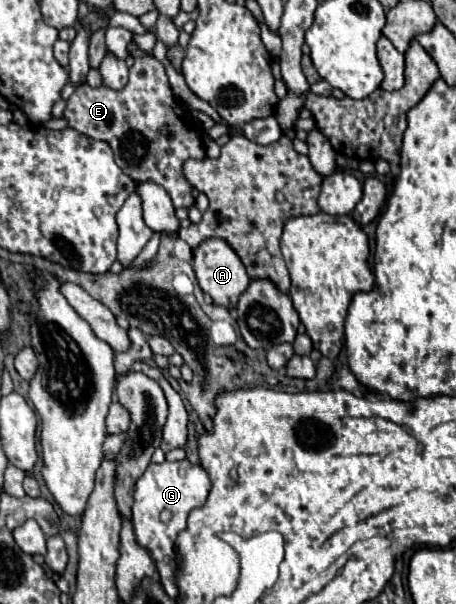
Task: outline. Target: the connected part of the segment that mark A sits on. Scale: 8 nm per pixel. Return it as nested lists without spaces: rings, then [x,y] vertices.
[[[209,238],[207,242],[203,242],[203,246],[199,246],[199,250],[193,252],[191,264],[193,264],[193,270],[195,270],[201,290],[213,298],[213,304],[229,308],[229,310],[237,308],[237,302],[239,302],[241,294],[247,290],[247,286],[251,284],[251,278],[247,276],[243,262],[227,246],[227,242],[223,242],[219,238]]]

